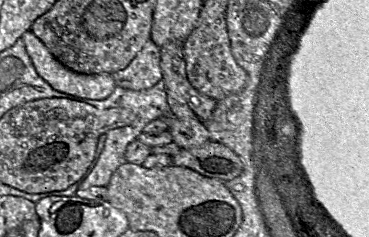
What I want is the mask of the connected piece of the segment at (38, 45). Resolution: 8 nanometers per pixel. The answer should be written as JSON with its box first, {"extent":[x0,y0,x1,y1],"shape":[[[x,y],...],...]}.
{"extent":[21,31,116,100],"shape":[[[26,31],[21,39],[38,75],[56,91],[104,100],[116,88],[111,74],[80,74],[65,67],[31,31]]]}

